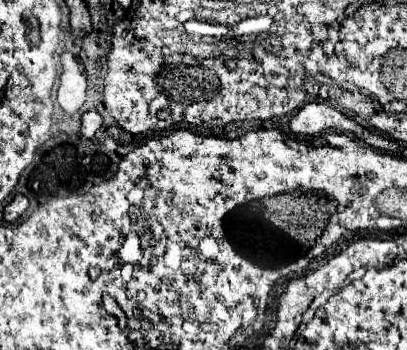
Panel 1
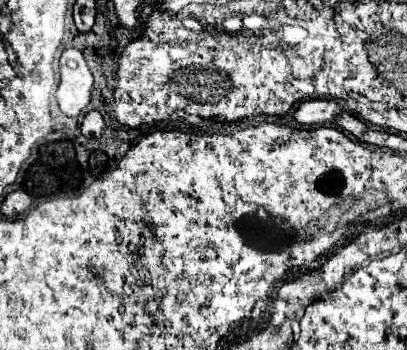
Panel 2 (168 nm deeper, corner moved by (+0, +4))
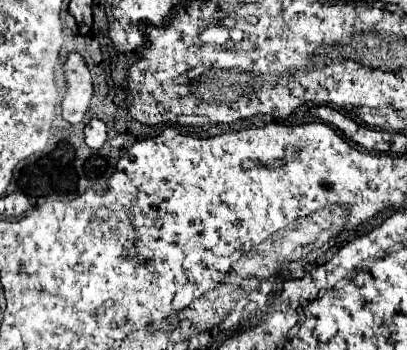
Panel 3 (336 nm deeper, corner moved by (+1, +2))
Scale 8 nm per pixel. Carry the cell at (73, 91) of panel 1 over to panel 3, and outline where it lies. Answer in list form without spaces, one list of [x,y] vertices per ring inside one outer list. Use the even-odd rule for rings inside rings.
[[[71,52],[65,62],[67,76],[67,96],[63,100],[63,118],[71,124],[79,124],[89,108],[89,100],[93,94],[91,74],[87,70],[81,54]]]

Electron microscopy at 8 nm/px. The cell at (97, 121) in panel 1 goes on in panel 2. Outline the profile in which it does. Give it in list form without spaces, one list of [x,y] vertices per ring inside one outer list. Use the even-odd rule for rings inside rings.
[[[90,110],[82,120],[82,134],[86,138],[100,138],[104,130],[104,118],[98,110]]]

